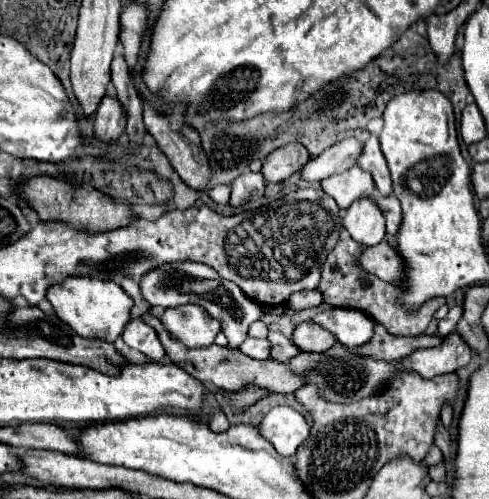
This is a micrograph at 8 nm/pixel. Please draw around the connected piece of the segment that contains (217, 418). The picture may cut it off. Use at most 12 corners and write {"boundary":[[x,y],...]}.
{"boundary":[[218,406],[212,412],[210,428],[214,432],[226,432],[230,424]]}

